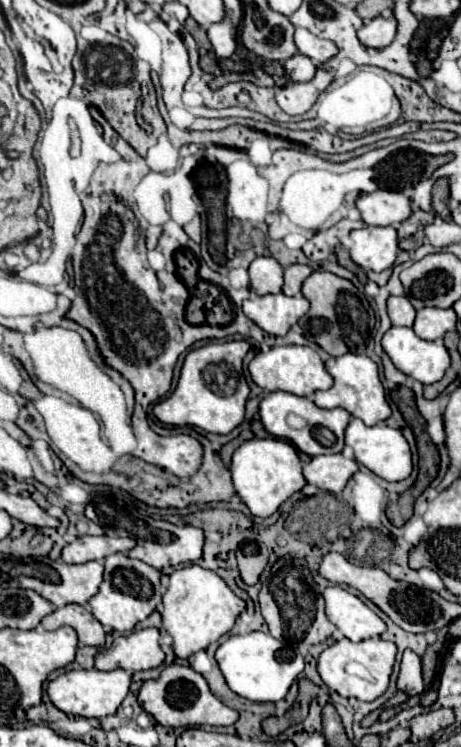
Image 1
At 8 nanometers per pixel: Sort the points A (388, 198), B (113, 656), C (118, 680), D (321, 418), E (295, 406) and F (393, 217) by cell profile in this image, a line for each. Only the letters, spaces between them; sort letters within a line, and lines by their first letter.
A F
B
C
D E

